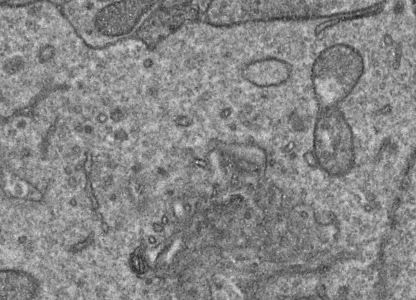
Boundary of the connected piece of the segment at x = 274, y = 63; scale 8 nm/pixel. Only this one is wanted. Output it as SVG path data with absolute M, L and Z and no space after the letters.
M263 59L245 66L242 77L258 86L272 86L284 82L289 76L288 65L276 59Z

